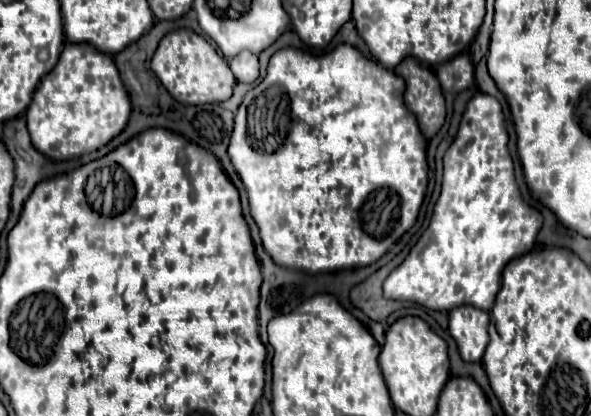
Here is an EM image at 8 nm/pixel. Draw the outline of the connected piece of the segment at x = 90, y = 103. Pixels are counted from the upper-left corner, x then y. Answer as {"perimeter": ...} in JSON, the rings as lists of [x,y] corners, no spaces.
{"perimeter":[[[69,44],[57,66],[37,86],[25,118],[31,142],[41,154],[53,160],[71,160],[105,146],[125,128],[129,114],[131,100],[113,58],[91,44]]]}

